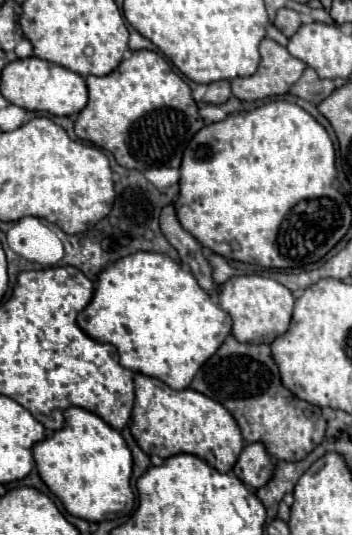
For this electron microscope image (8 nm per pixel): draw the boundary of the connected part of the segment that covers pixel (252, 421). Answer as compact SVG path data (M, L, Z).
M234 335L226 337L218 353L202 365L190 387L222 403L240 425L244 441L262 441L268 453L280 461L300 461L324 439L326 419L320 407L298 399L282 385L272 349L266 343L244 345L238 343Z

